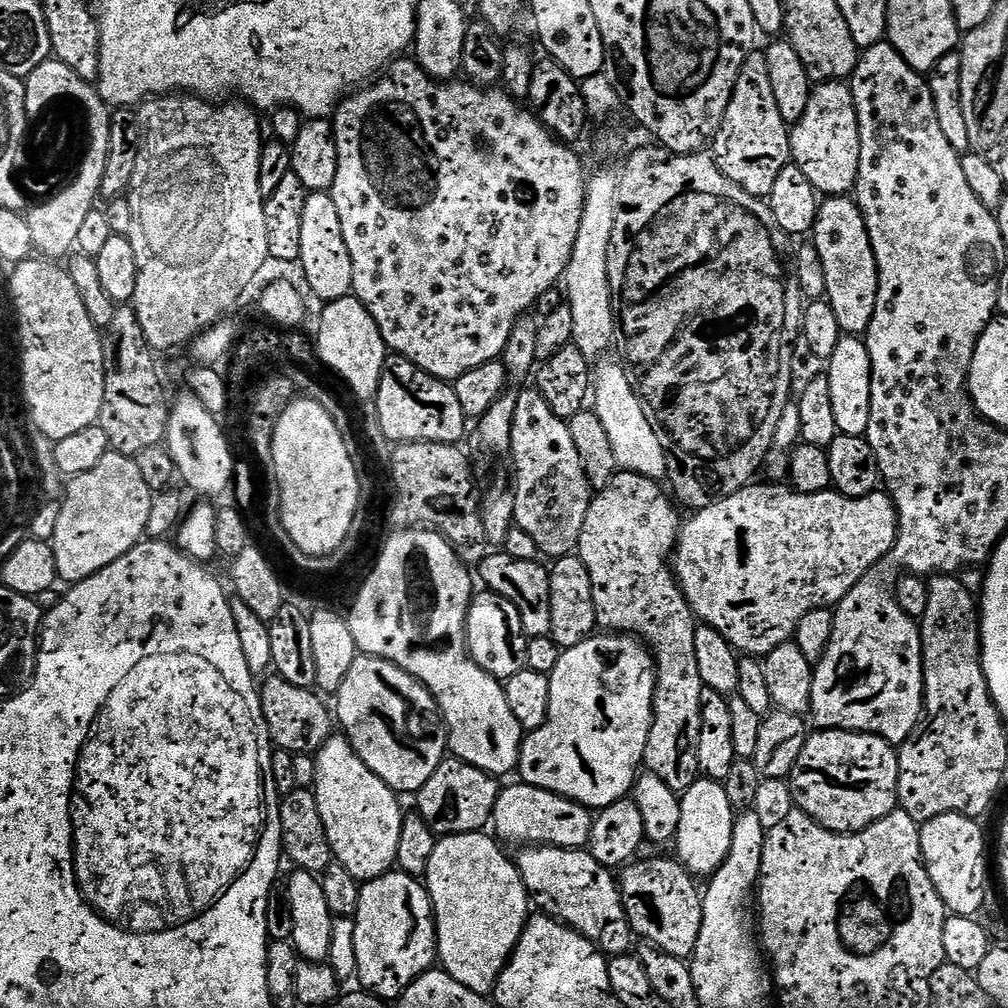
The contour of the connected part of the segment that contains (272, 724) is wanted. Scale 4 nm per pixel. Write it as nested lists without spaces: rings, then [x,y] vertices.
[[[274,674],[263,681],[258,692],[258,699],[262,702],[269,739],[278,750],[279,748],[286,750],[288,754],[307,753],[313,749],[312,742],[324,743],[329,733],[333,731],[334,718],[331,709],[329,705],[327,708],[322,702],[323,697],[313,689],[292,686],[285,679]]]

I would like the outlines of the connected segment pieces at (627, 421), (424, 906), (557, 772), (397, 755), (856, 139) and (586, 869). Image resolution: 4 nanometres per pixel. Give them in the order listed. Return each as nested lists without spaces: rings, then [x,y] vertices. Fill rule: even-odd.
[[[608,358],[599,361],[594,368],[594,381],[592,384],[592,404],[596,417],[600,422],[601,429],[606,432],[612,452],[614,452],[617,467],[627,472],[640,473],[644,477],[655,480],[663,479],[667,475],[667,456],[662,446],[655,437],[654,428],[650,426],[645,411],[642,410],[641,402],[637,398],[636,391],[630,386],[629,378],[623,365],[617,361],[610,362]]]
[[[393,870],[384,876],[361,883],[357,895],[357,910],[354,915],[354,949],[357,958],[355,979],[365,992],[385,1002],[399,1000],[404,991],[421,974],[429,971],[437,963],[436,917],[432,914],[432,900],[427,887],[417,877]]]
[[[593,634],[578,646],[565,648],[559,653],[557,664],[550,670],[549,680],[549,710],[548,717],[540,728],[529,731],[523,737],[520,746],[520,762],[518,776],[523,783],[554,792],[568,800],[576,801],[589,810],[603,810],[612,804],[625,799],[633,791],[633,784],[637,781],[643,765],[646,746],[649,742],[649,732],[653,724],[653,702],[655,700],[658,670],[655,666],[655,657],[651,651],[635,637],[627,634]]]
[[[358,656],[346,674],[335,695],[334,714],[341,731],[355,752],[374,774],[397,794],[416,794],[430,780],[448,754],[448,731],[439,712],[436,699],[420,680],[409,674],[405,667],[392,668],[387,659]]]
[[[826,80],[815,85],[805,114],[793,125],[789,136],[793,163],[821,195],[847,195],[855,189],[860,176],[861,134],[856,103],[847,83]]]
[[[528,846],[514,863],[526,886],[531,903],[545,915],[567,924],[595,944],[606,956],[625,955],[631,951],[634,933],[629,925],[620,887],[611,867],[604,867],[588,850]]]

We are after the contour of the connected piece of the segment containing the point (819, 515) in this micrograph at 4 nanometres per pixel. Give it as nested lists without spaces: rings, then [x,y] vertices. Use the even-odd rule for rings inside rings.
[[[753,482],[742,490],[738,490],[734,494],[730,494],[726,498],[722,498],[710,506],[699,509],[699,511],[693,515],[696,516],[693,518],[693,520],[685,519],[680,529],[680,539],[676,542],[676,551],[674,553],[674,575],[676,578],[676,583],[679,584],[681,590],[683,590],[686,602],[692,608],[693,616],[696,617],[697,621],[699,621],[701,625],[713,628],[713,630],[717,631],[728,644],[732,645],[737,653],[743,654],[743,652],[745,652],[745,654],[748,655],[746,656],[748,658],[754,658],[750,656],[759,656],[759,658],[769,656],[769,654],[775,651],[776,648],[782,646],[783,644],[789,643],[789,641],[795,637],[796,631],[798,630],[798,622],[802,618],[806,618],[806,614],[810,614],[819,608],[832,608],[833,606],[839,604],[840,600],[842,598],[846,598],[846,594],[850,594],[850,590],[853,588],[853,586],[855,586],[857,582],[867,574],[867,572],[872,571],[872,569],[875,568],[881,560],[887,557],[888,553],[891,552],[892,548],[896,545],[896,536],[900,533],[900,516],[896,513],[896,503],[894,503],[891,495],[889,495],[887,491],[877,490],[875,492],[871,492],[870,494],[866,494],[865,496],[843,496],[842,493],[835,490],[806,494],[805,492],[793,490],[787,483],[784,482],[765,482],[766,484],[760,483],[761,482]]]

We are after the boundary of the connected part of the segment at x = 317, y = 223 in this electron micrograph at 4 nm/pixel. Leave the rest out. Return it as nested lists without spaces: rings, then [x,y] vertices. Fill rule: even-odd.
[[[327,191],[309,193],[302,216],[300,237],[300,267],[313,294],[322,302],[337,300],[352,292],[353,263],[342,236],[342,222],[331,193]]]

